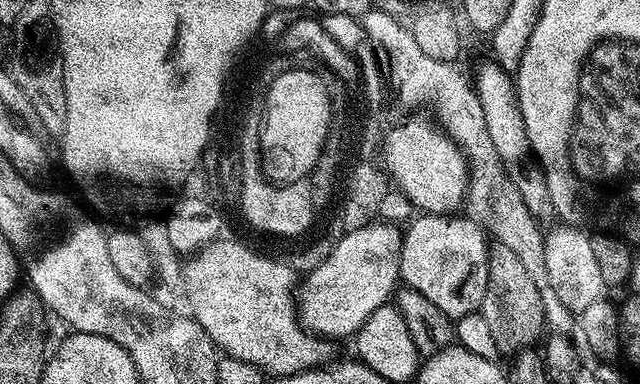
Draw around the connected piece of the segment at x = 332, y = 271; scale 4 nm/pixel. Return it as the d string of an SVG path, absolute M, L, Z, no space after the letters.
M376 221L337 241L318 267L306 273L297 288L297 315L308 332L328 340L354 336L378 307L396 294L401 231L396 224Z

